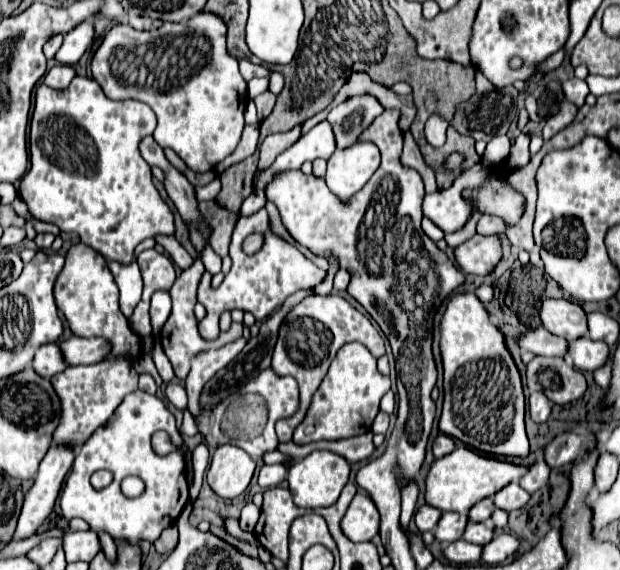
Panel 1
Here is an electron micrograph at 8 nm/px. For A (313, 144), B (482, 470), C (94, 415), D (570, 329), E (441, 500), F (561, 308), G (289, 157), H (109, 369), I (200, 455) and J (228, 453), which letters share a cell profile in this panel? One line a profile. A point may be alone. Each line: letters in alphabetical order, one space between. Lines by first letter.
A G
B E
C H
D F
I
J

